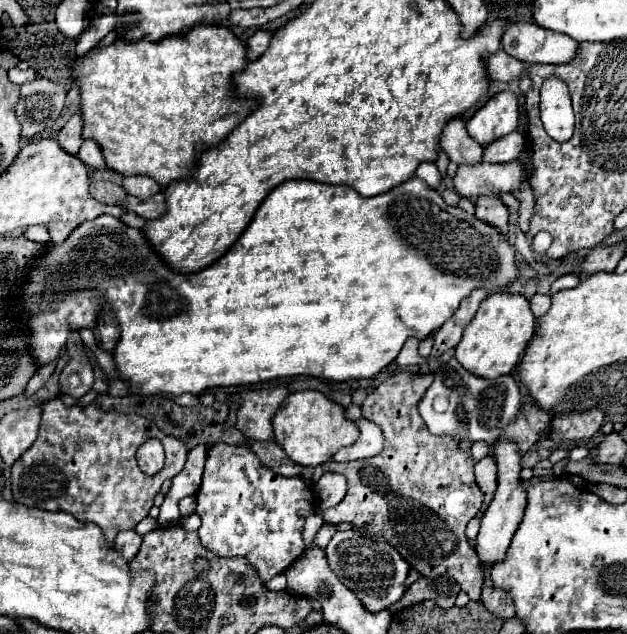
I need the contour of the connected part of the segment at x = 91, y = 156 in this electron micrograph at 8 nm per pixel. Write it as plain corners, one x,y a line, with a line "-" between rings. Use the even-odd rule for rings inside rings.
88,139
88,141
82,143
78,157
80,157
80,161
82,161
84,165
88,165
90,169
106,169
102,151
100,151
100,147
96,145
96,141
92,141
92,139

